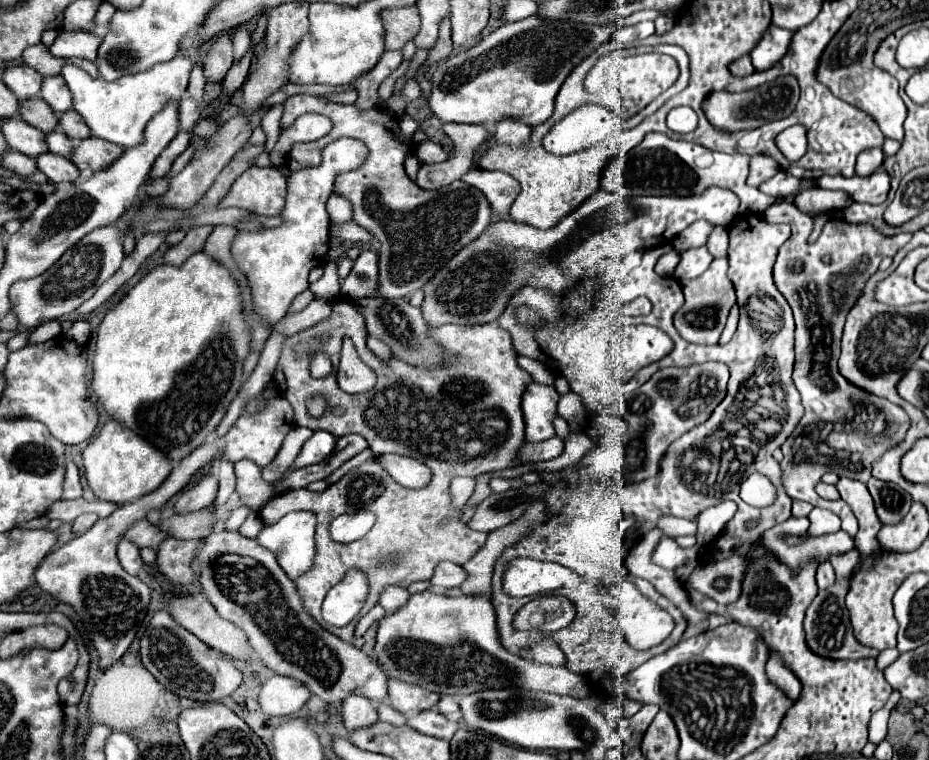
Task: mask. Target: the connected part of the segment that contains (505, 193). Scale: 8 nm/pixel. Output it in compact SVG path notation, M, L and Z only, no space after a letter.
M474 168L468 174L462 176L462 180L474 188L478 188L480 192L484 192L484 196L488 198L492 210L496 214L504 214L510 210L512 202L516 200L516 196L520 194L520 184L516 178L512 178L506 172L498 172L498 170L482 170L482 168Z

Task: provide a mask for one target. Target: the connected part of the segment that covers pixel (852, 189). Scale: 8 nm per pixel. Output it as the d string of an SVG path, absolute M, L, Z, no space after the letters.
M876 170L866 178L860 178L858 175L850 178L824 175L816 180L816 184L828 190L846 190L846 194L850 194L854 202L882 204L890 190L890 176L886 174L886 170Z

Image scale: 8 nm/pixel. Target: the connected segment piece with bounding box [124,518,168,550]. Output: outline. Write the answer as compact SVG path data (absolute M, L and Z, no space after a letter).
M142 518L142 522L136 522L130 530L126 530L126 534L124 534L124 538L126 540L130 540L130 542L134 542L136 546L140 546L140 548L144 548L144 546L148 546L148 548L158 548L158 544L166 538L168 534L164 534L164 532L160 532L156 526L152 526L146 518Z

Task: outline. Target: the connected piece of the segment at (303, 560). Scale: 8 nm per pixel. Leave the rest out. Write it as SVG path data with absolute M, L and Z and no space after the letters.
M288 512L284 518L280 518L274 524L268 524L260 530L260 534L256 536L256 542L262 544L264 548L272 550L278 558L278 564L284 568L284 572L296 580L300 574L304 574L306 570L312 568L314 562L314 526L316 526L316 518L312 512Z

